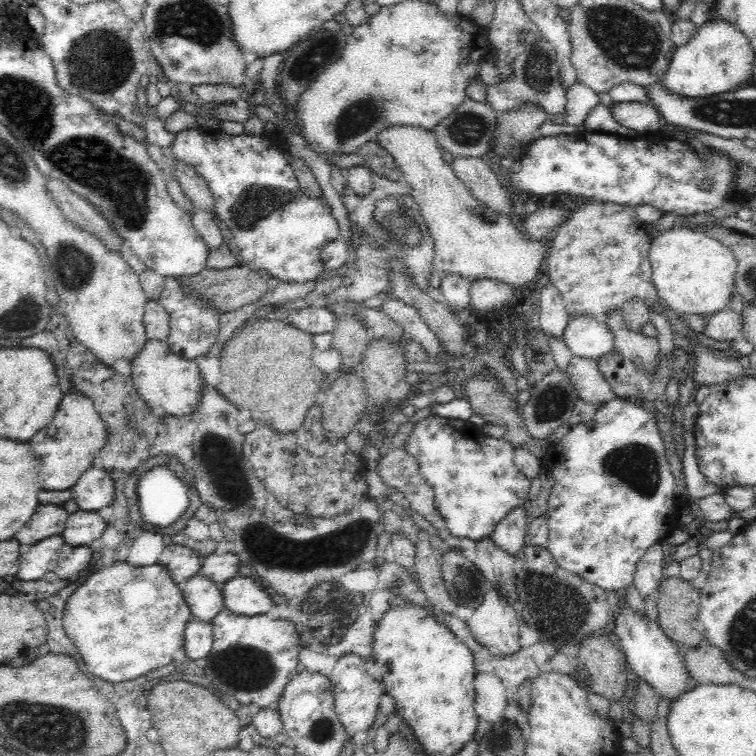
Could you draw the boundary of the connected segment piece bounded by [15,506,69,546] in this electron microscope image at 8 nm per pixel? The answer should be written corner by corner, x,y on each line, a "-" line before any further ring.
40,506
32,516
32,520
28,522
28,526
24,526
24,530
20,530
20,534
16,534
15,539
20,544
32,546
50,536
60,535
65,528
68,515
63,507

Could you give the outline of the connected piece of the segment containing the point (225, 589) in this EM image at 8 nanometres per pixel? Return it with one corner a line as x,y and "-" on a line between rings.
234,576
220,585
225,609
240,616
264,614
272,608
272,600
252,578

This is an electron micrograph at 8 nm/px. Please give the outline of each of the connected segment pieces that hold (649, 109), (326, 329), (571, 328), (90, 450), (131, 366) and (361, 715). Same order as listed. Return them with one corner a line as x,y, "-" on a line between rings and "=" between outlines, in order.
620,102
613,110
613,117
616,122
628,129
636,130
644,137
649,135
658,135
664,130
660,124
660,113
648,103
644,102
=
309,306
302,308
300,314
293,317
292,325
312,336
325,333
333,334
338,319
334,312
326,306
=
588,314
569,316
563,339
572,355
580,358
596,360
615,349
608,326
=
80,393
63,396
62,404
56,412
54,422
40,430
32,440
32,450
40,462
40,484
44,490
68,490
78,482
78,476
84,474
92,460
99,455
106,444
108,431
92,399
=
146,340
142,350
125,363
137,393
149,408
162,406
168,415
189,415
198,410
202,379
194,361
182,359
170,350
166,340
=
350,651
342,653
329,676
331,689
335,700
335,711
344,725
348,736
356,734
359,730
368,730
373,725
376,712
379,711
380,696
385,692
382,681
372,678
364,669
365,659

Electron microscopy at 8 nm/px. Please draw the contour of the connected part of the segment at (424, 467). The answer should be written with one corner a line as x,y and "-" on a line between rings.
434,415
424,416
414,424
412,433
406,436
403,444
400,444
400,449
416,459
418,472
433,490
435,511
445,520
450,534
458,539
471,538
477,541
490,537
495,526
513,506
527,504
531,480
515,466
512,445
504,436
494,438
484,434
481,427
470,421

